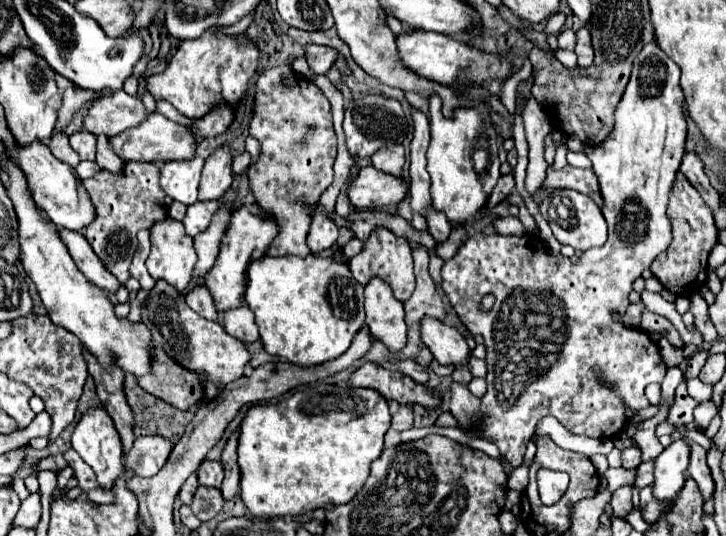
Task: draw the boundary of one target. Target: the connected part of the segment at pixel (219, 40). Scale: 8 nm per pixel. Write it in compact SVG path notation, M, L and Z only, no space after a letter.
M214 25L196 41L180 41L168 67L148 79L148 91L154 99L170 101L182 115L198 119L218 105L236 107L242 101L248 81L256 73L258 57L260 49L248 35L226 35L220 25Z

